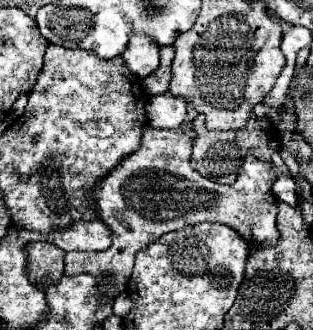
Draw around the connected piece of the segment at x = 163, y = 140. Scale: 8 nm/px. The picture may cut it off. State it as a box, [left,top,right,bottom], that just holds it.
[64,127,278,297]

